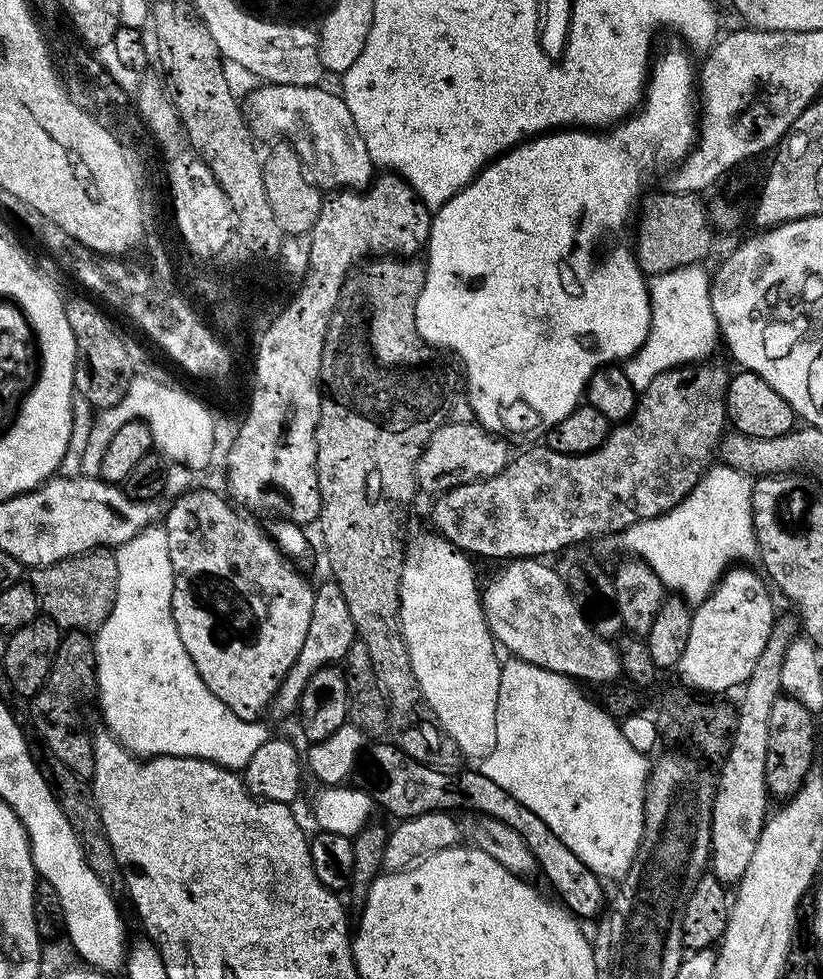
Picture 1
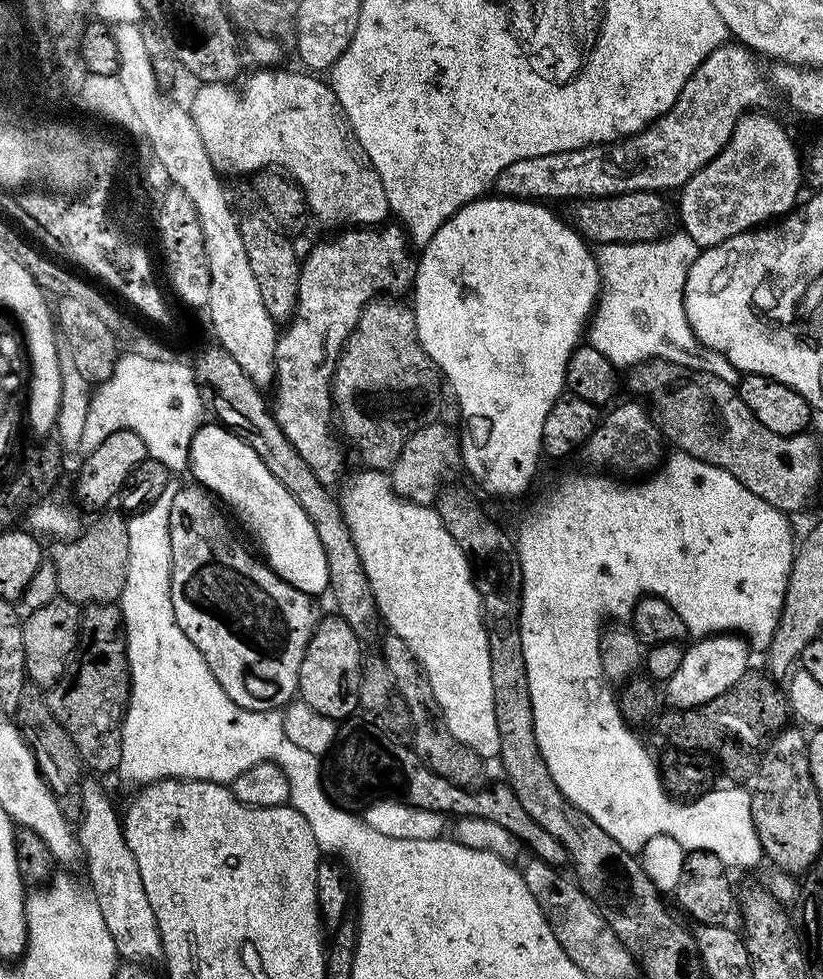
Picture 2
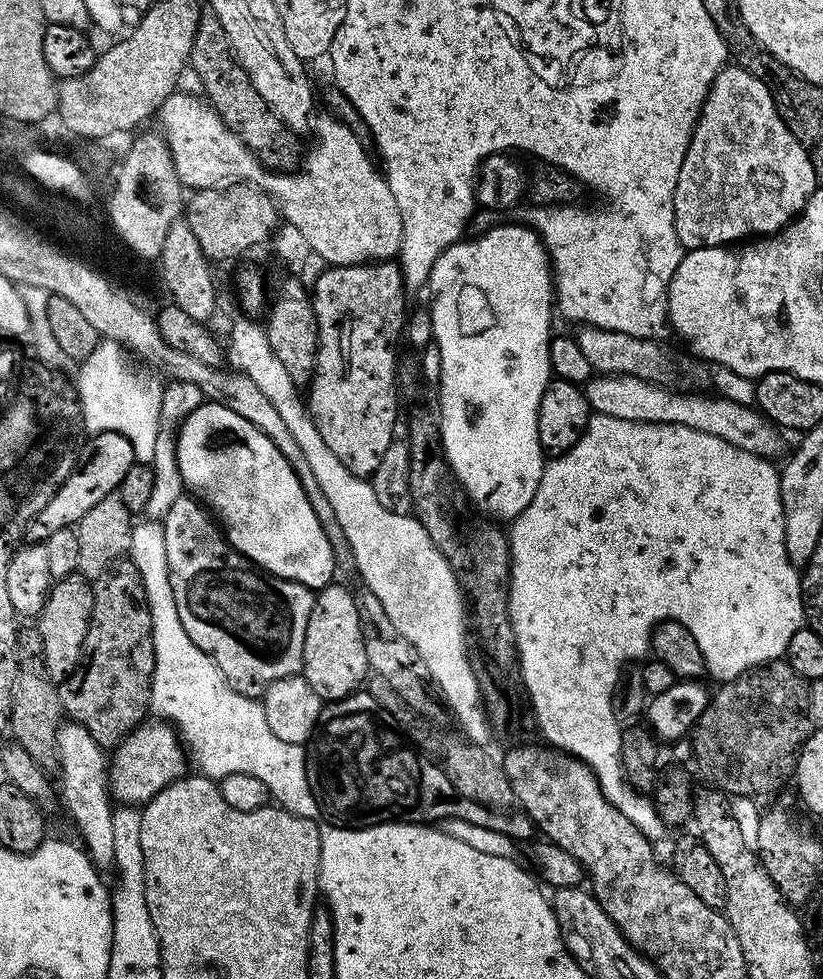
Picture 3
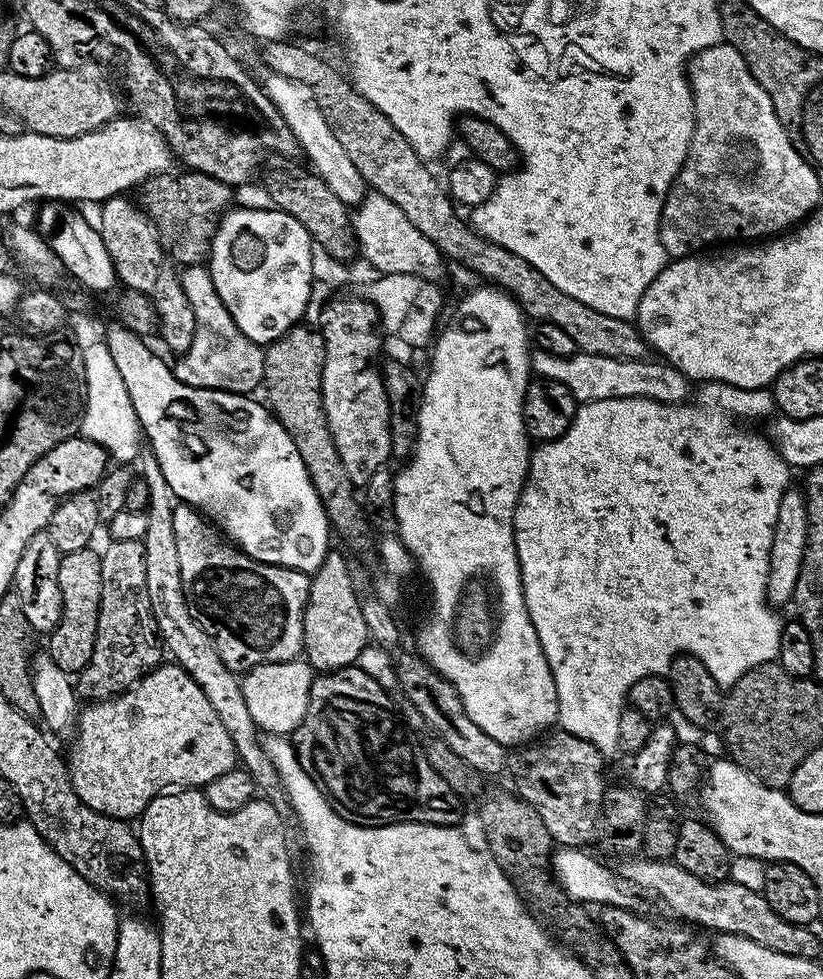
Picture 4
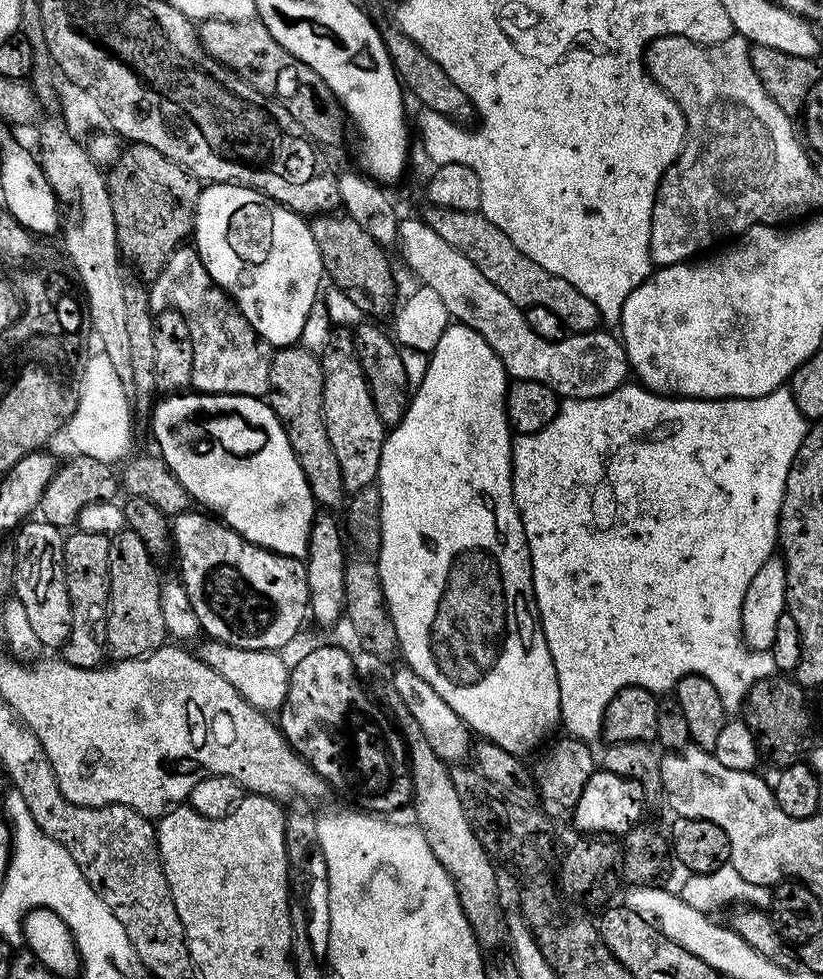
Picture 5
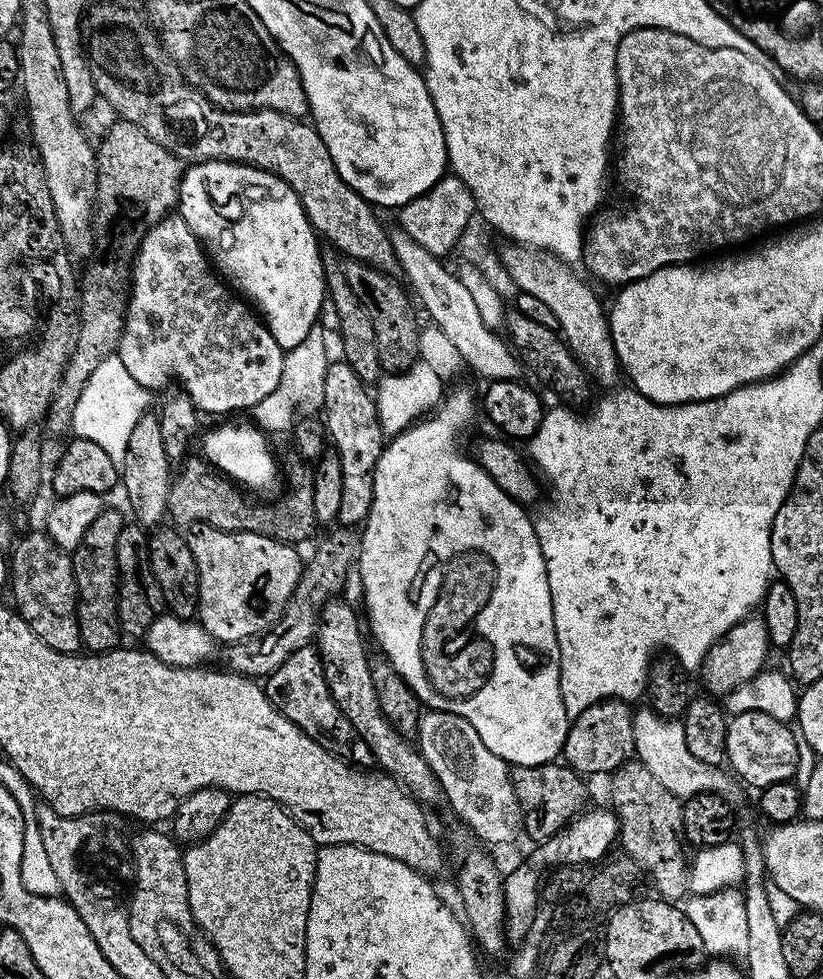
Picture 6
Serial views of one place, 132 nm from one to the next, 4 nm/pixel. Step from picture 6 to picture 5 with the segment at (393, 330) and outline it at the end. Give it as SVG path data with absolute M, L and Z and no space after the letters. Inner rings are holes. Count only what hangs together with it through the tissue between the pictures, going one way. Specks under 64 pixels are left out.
M321 213L311 219L309 228L323 258L327 279L343 290L361 315L376 320L389 317L396 308L396 282L383 245L374 242L374 238L347 214Z

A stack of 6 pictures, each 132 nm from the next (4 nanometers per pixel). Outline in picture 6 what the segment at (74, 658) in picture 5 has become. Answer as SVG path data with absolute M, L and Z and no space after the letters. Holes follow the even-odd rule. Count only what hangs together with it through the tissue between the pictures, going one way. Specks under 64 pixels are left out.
M105 507L103 512L90 522L90 530L82 538L82 542L71 553L72 573L76 579L76 613L78 614L78 626L80 627L80 643L89 653L112 652L121 647L122 633L120 619L118 618L118 602L120 601L120 571L118 570L118 534L122 534L126 520L112 509Z

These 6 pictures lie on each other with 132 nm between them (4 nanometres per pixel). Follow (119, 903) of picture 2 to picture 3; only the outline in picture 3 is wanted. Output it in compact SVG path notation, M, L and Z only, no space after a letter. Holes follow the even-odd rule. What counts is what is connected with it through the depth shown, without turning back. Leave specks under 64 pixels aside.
M64 722L58 730L56 759L58 773L60 772L60 792L64 795L64 804L68 807L73 822L80 830L82 847L97 869L111 869L114 865L114 834L118 828L117 825L112 825L114 801L108 790L105 749L98 742L94 742L86 726Z

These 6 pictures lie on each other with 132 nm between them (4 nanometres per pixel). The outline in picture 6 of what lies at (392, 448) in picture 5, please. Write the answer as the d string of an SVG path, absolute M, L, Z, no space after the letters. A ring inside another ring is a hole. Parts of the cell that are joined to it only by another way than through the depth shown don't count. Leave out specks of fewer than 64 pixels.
M456 388L447 393L446 398L441 399L438 407L427 418L421 419L419 422L407 428L405 432L399 436L391 437L384 445L384 452L378 458L378 466L374 470L374 502L370 506L370 514L367 520L362 525L362 535L358 540L358 568L360 564L360 584L364 587L364 604L368 607L368 620L366 616L366 624L370 629L370 636L376 639L376 644L379 651L386 659L392 663L394 670L398 670L400 677L406 682L406 686L410 686L410 690L414 690L414 694L420 700L421 705L425 709L434 711L448 711L450 714L462 715L474 726L478 735L482 738L482 742L486 747L494 752L498 758L505 761L509 766L521 768L522 766L538 766L539 764L551 764L563 753L564 743L566 742L566 734L570 717L566 714L566 706L562 702L562 690L560 689L560 655L558 654L558 638L554 634L554 610L550 602L550 582L546 578L546 562L542 558L542 546L538 546L538 538L536 531L532 525L532 516L527 512L517 501L499 488L494 482L494 478L490 478L490 474L485 468L480 467L479 463L471 455L468 456L460 449L460 435L467 430L472 424L472 415L478 412L478 402L472 398L471 392L466 388Z

